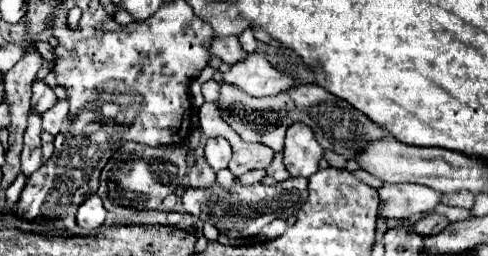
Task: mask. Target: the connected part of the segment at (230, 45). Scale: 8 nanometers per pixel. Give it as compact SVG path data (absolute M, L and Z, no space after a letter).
M230 35L230 37L214 37L212 45L210 45L210 53L220 57L224 63L238 63L242 59L246 59L246 51L242 49L242 45L238 43L238 37Z

